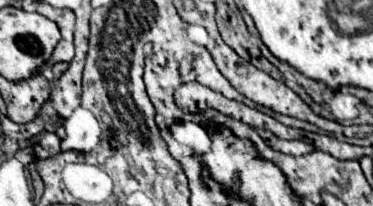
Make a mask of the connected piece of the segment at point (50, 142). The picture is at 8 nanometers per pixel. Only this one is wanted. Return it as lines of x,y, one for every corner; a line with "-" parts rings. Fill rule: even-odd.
45,131
45,133
41,135
39,145
41,145
43,149
47,149
49,155
57,155
57,153
61,151
61,149
59,149
59,137
57,137
55,133
49,133
49,131

